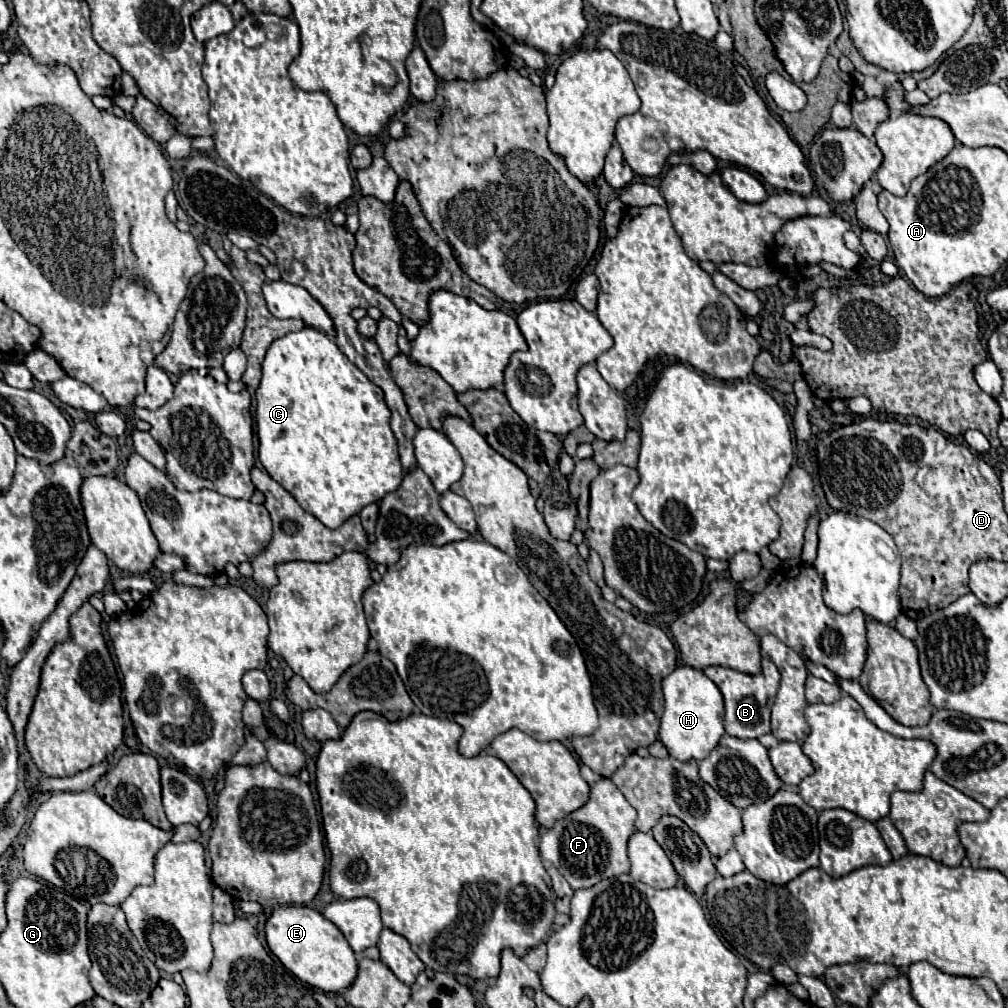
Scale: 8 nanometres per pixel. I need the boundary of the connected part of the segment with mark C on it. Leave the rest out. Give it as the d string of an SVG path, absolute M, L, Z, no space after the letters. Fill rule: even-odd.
M304 326L298 332L290 332L278 340L272 342L272 346L266 352L264 358L264 366L262 366L262 382L256 390L256 426L258 426L258 440L260 440L260 448L258 448L258 458L262 462L262 466L268 470L268 474L280 484L284 486L294 498L296 502L310 514L314 514L324 526L328 528L338 528L342 526L350 516L358 514L364 506L372 504L372 502L380 502L382 496L394 492L394 488L398 488L398 484L402 482L402 464L400 464L400 456L398 456L398 442L396 436L390 430L390 408L384 402L382 390L370 382L342 352L340 348L334 344L332 338L328 338L322 330L312 328L312 326Z

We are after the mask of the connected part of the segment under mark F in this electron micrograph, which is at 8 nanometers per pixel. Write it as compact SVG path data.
M600 778L590 788L590 798L582 808L564 816L546 834L542 834L538 846L540 856L552 862L574 890L590 888L604 878L612 878L630 870L626 842L634 832L634 820L636 810L626 796L622 796L612 780Z

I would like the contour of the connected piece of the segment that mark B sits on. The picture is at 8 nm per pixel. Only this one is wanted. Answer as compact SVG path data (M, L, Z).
M764 656L762 658L762 672L758 674L742 674L732 672L720 666L710 666L704 674L720 688L724 696L724 728L726 734L736 738L760 738L762 734L770 732L770 700L776 696L780 684L780 672L776 664Z

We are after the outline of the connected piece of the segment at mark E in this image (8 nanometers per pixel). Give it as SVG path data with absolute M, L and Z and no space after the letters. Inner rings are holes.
M278 906L266 920L266 940L276 958L302 982L324 992L340 992L356 978L356 958L342 932L308 906Z

